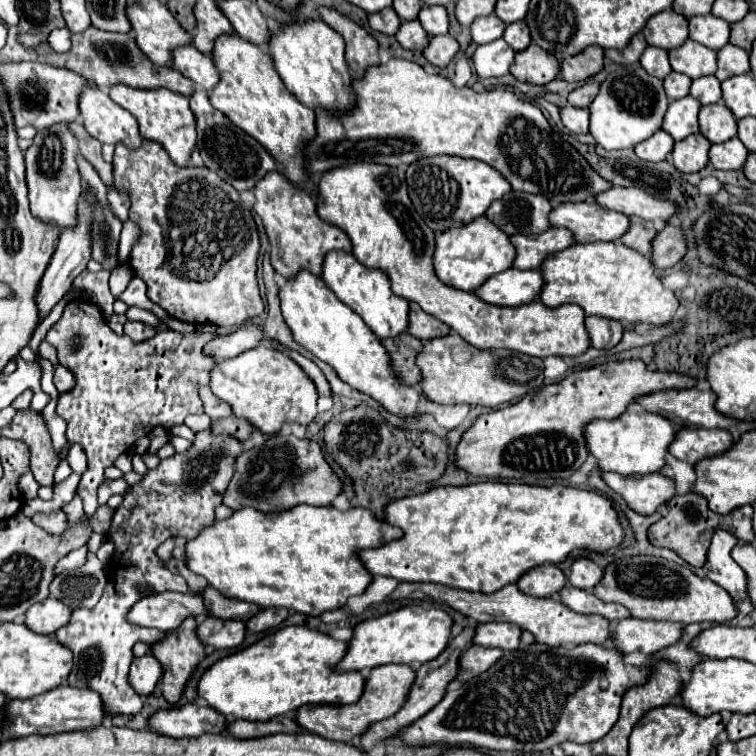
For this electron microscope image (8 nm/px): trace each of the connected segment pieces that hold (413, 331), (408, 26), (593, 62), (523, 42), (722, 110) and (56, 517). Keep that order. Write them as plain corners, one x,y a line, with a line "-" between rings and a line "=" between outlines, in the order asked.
409,303
409,327
407,327
409,335
413,335
421,341
427,341
427,339
433,339
433,337
447,335
449,331
451,329
443,321
425,313
417,303
=
405,21
399,31
397,31
397,41
405,47
405,49
419,49
423,51
429,45
429,33
421,27
421,23
415,21
=
589,47
581,55
565,57
561,63
561,77
569,83
585,81
603,69
605,51
601,47
=
521,21
521,23
511,23
511,25
507,25
503,39
505,39
515,51
523,51
525,47
531,45
531,35
529,35
527,23
=
723,103
707,105
707,107
701,107
699,131
711,143
725,143
737,137
737,119
=
55,511
55,513
49,513
49,515
37,513
37,515
33,515
33,523
39,525
39,527
43,527
49,533
61,533
61,531
65,531
65,515
61,511

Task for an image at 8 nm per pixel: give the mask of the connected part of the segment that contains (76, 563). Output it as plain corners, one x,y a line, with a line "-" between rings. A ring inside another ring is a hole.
87,545
79,547
79,549
71,551
67,557
63,557
61,563
57,563
55,571
61,573
63,569
77,569
77,567
81,567
85,561
87,561

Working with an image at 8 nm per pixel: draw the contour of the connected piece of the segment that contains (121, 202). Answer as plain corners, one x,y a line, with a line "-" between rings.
113,187
113,189
109,189
107,199
109,199
111,209
113,209
113,213
117,215
117,219
119,219
121,223
125,223
125,221
127,221
127,209
129,209
129,199
127,199
127,195
115,191
115,187

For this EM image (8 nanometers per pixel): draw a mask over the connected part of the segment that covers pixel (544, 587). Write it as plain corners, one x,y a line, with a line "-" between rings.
557,565
533,567
517,581
519,589
533,597
551,597
557,591
561,591
565,583
567,583
567,575

